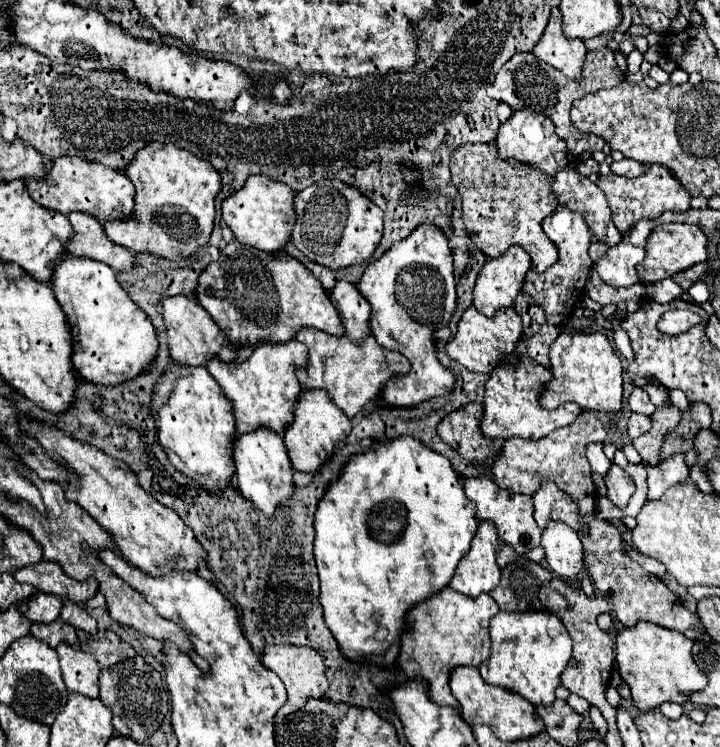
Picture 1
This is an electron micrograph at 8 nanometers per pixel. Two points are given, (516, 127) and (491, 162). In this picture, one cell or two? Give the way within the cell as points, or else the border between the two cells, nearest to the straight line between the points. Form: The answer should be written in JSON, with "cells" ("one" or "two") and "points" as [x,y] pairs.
{"cells":"two","points":[[495,143],[502,160],[518,160],[518,162],[528,164],[533,169],[540,170],[540,172],[544,172],[544,174],[552,177]]}

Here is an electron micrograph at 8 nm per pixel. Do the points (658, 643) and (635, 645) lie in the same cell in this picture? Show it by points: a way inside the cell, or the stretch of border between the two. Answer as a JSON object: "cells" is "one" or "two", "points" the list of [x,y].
{"cells":"one","points":[[651,654]]}

